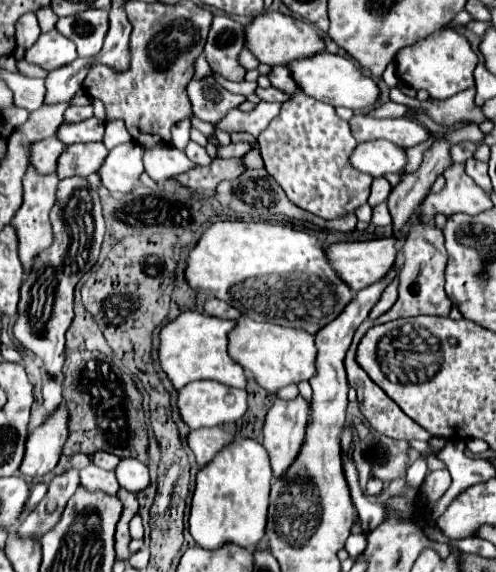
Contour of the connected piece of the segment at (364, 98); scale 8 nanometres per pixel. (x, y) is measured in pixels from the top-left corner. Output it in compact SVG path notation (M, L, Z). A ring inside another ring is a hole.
M320 51L310 59L296 59L296 63L288 63L288 69L300 91L332 107L342 105L350 107L352 111L364 111L370 109L378 97L378 85L370 77L364 77L362 71L350 59L332 55L328 51Z

